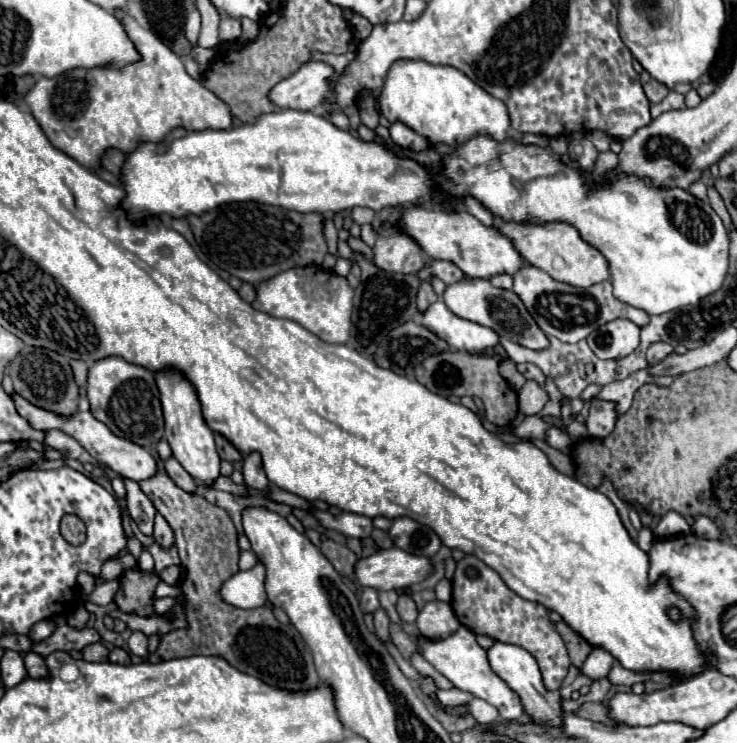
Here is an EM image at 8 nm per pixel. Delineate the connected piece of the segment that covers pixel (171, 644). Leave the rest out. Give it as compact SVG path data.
M153 454L159 464L159 476L143 480L139 486L155 504L157 512L165 516L175 532L175 546L185 570L181 580L183 608L187 616L187 628L171 630L161 636L159 648L149 656L149 662L185 658L185 656L221 656L239 672L247 672L265 684L287 692L309 692L321 684L313 658L303 638L293 626L277 622L267 606L243 610L227 604L221 598L221 586L227 578L239 572L239 546L237 530L229 514L207 502L203 496L191 496L183 492L163 470L163 462Z

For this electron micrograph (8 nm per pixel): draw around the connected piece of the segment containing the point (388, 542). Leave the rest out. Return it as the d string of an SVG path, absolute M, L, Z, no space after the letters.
M374 528L371 533L371 538L380 549L387 549L393 546L393 542L389 535L382 530Z

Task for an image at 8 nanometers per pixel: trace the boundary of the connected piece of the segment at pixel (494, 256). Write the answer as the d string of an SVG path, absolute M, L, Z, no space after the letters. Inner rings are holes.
M411 206L403 212L401 228L417 240L427 256L431 256L433 260L451 260L467 276L491 278L495 274L517 274L519 270L529 266L517 252L513 240L503 236L495 222L491 226L485 226L463 208L451 208L449 212L433 210L429 206Z

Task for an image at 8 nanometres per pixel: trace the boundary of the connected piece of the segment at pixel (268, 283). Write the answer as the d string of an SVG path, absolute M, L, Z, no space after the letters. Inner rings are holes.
M309 264L309 266L289 268L285 272L279 272L273 278L259 282L255 290L257 296L251 304L255 310L293 320L303 328L307 328L309 332L317 332L317 336L329 344L345 344L349 340L353 288L349 286L347 278L323 270L317 264Z

